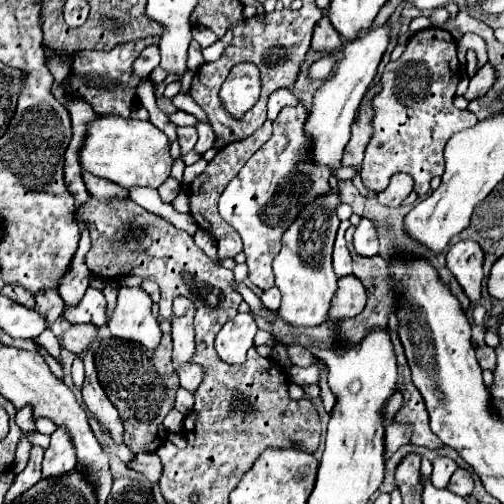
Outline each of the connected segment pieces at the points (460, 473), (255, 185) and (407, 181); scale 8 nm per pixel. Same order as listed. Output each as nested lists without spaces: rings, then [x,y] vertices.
[[[458,468],[458,470],[454,472],[454,476],[450,478],[448,490],[452,490],[452,492],[458,494],[458,496],[468,496],[468,494],[474,490],[472,472],[466,470],[466,468]]]
[[[302,102],[282,108],[274,120],[272,138],[246,162],[220,196],[220,216],[240,234],[248,264],[248,280],[258,288],[274,286],[272,260],[280,252],[280,236],[288,230],[288,224],[296,220],[300,208],[330,192],[332,168],[312,160],[312,138],[304,132],[306,120],[308,108]]]
[[[396,174],[392,176],[388,188],[380,192],[380,204],[384,206],[400,206],[402,200],[412,192],[414,180],[408,174]]]

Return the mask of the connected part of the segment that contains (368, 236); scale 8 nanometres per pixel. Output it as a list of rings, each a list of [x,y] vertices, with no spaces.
[[[362,218],[356,234],[354,234],[354,248],[362,256],[376,256],[378,254],[378,228],[376,220]]]

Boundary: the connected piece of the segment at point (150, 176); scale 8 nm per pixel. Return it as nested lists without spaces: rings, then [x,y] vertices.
[[[114,114],[102,116],[100,120],[94,120],[90,124],[88,136],[80,150],[80,162],[84,170],[96,176],[104,176],[106,180],[112,180],[124,188],[158,188],[170,176],[172,168],[170,142],[162,130],[158,130],[148,120],[132,120]]]

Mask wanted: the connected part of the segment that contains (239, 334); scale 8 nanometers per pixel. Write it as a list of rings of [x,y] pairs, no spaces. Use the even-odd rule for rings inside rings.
[[[236,314],[230,322],[222,326],[222,330],[216,336],[216,352],[218,356],[228,364],[242,364],[246,360],[246,352],[252,346],[252,340],[258,332],[254,316],[248,314]]]

